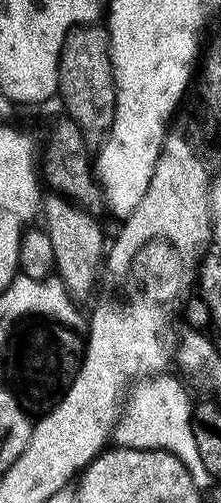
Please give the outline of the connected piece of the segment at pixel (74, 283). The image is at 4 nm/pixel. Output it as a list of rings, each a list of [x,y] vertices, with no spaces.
[[[47,195],[42,202],[42,217],[48,240],[52,240],[54,268],[57,277],[71,295],[86,294],[94,286],[94,269],[100,266],[104,258],[102,230],[93,213],[70,202],[63,195]]]

